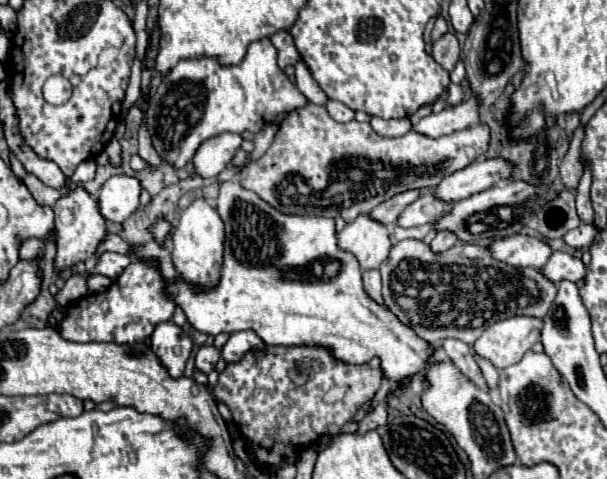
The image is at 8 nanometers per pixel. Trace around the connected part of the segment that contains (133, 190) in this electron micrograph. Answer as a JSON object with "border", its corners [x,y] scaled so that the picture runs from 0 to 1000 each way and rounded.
{"border":[[[183,367],[160,405],[163,443],[173,459],[203,463],[229,434],[232,384],[213,367]]]}

